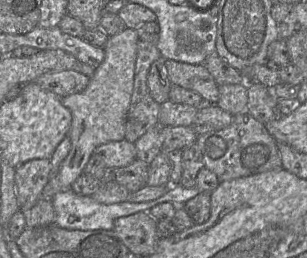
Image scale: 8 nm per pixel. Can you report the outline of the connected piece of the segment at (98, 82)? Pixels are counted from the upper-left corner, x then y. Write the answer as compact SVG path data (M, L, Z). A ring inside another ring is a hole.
M125 28L110 36L105 43L104 60L95 69L88 86L81 92L61 98L62 104L72 115L69 137L71 149L60 165L55 177L51 176L46 187L46 196L69 189L84 173L84 169L95 149L105 143L125 139L125 124L134 86L135 62L138 34L136 29Z

